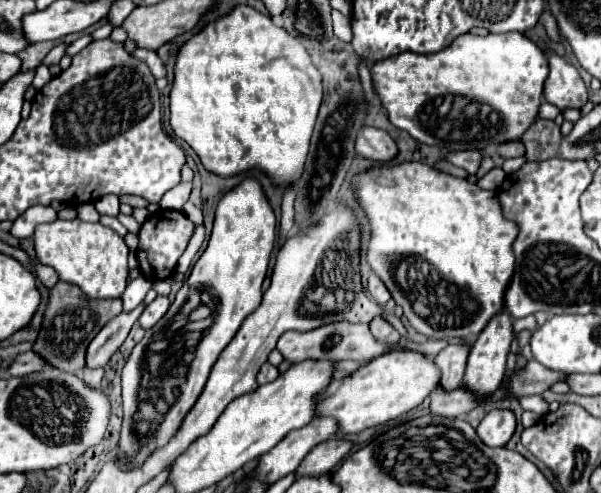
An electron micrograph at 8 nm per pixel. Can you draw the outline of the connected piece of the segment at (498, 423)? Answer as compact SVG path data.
M492 410L476 428L480 440L490 448L506 446L516 430L516 418L510 410Z

